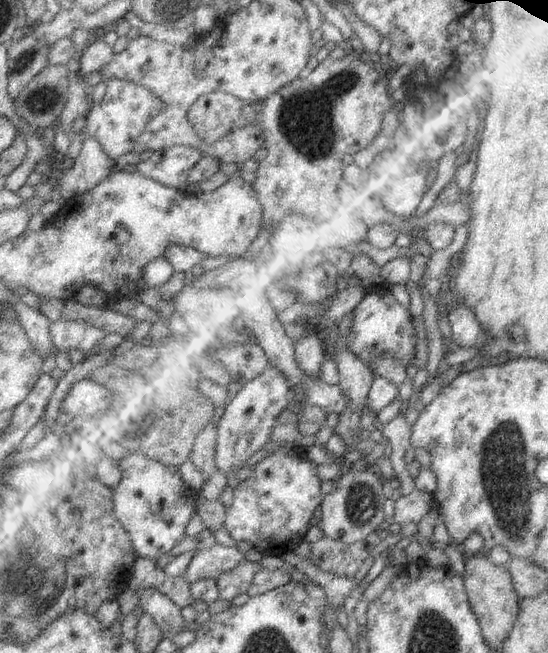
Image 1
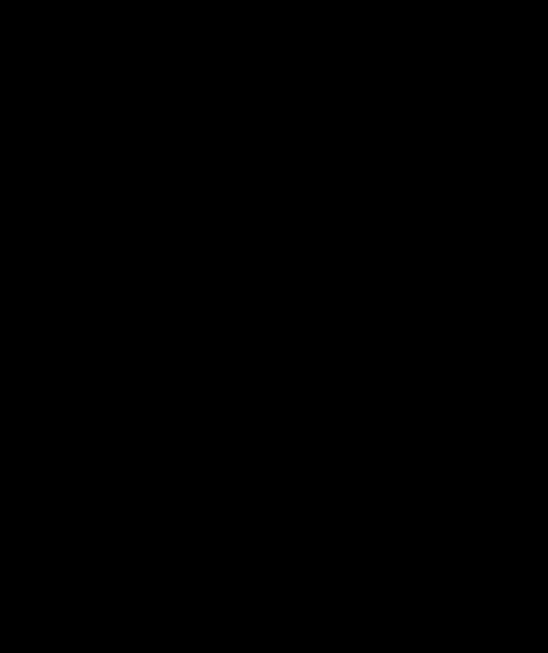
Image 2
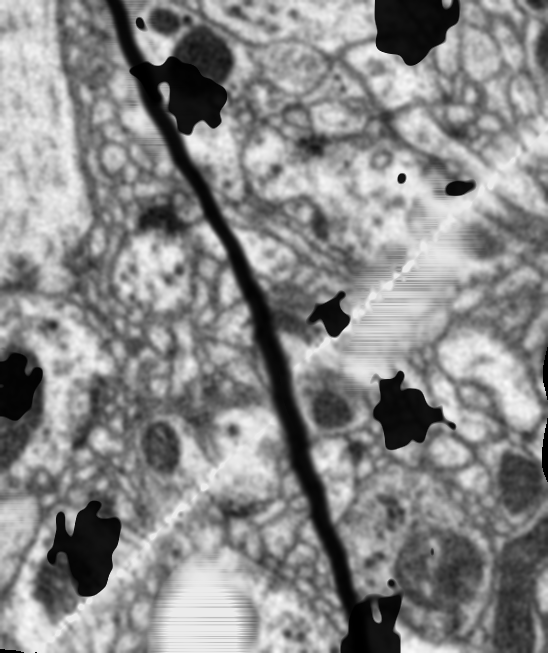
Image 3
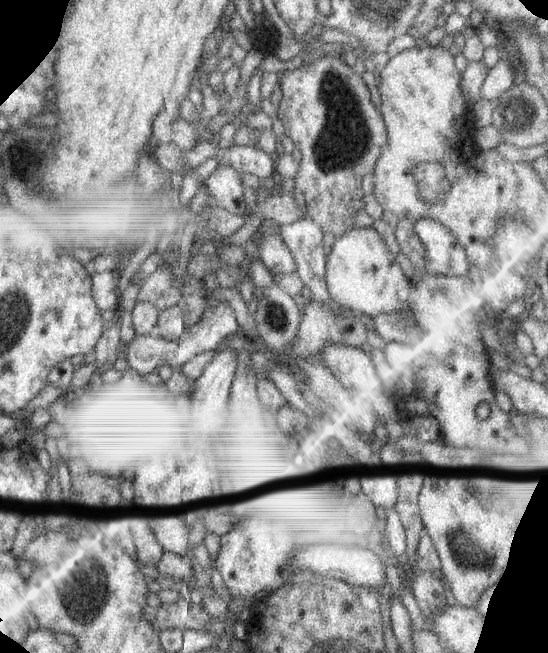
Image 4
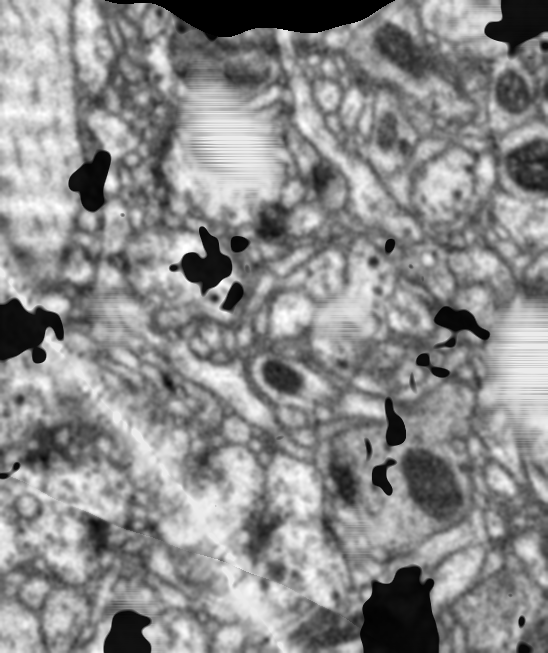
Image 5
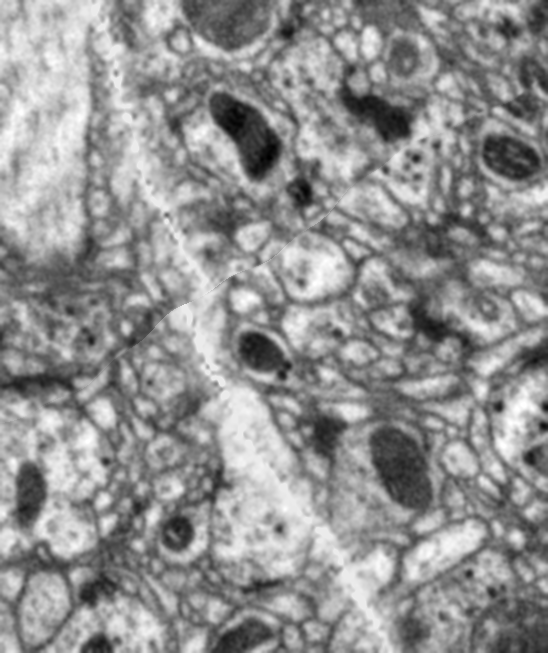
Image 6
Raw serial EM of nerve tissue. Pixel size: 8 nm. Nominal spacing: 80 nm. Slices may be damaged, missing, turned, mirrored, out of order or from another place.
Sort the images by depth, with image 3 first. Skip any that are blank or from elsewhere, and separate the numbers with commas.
3, 1, 4, 6, 5

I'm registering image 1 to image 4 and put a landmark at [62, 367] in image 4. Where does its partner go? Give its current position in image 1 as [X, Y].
[430, 470]

